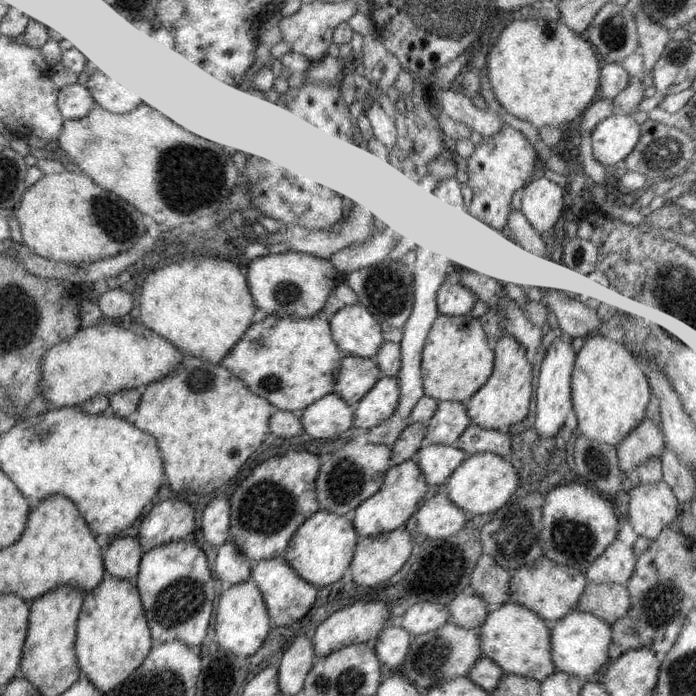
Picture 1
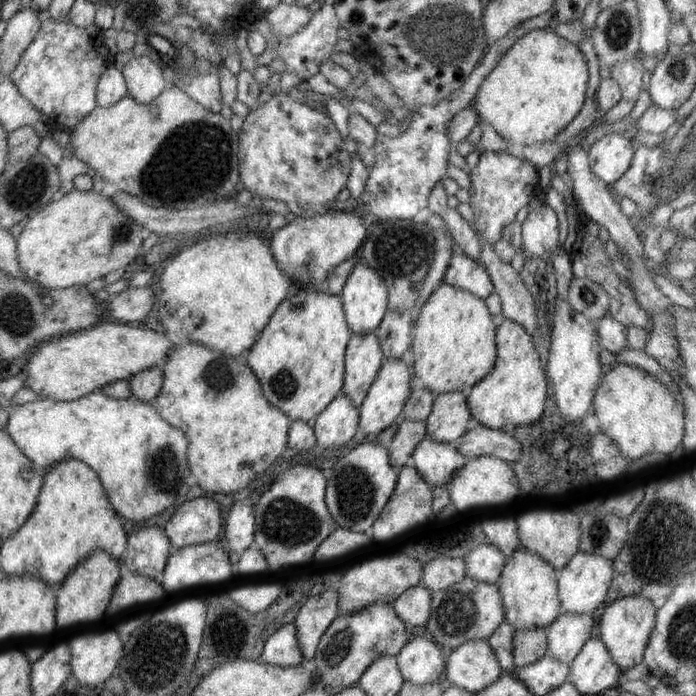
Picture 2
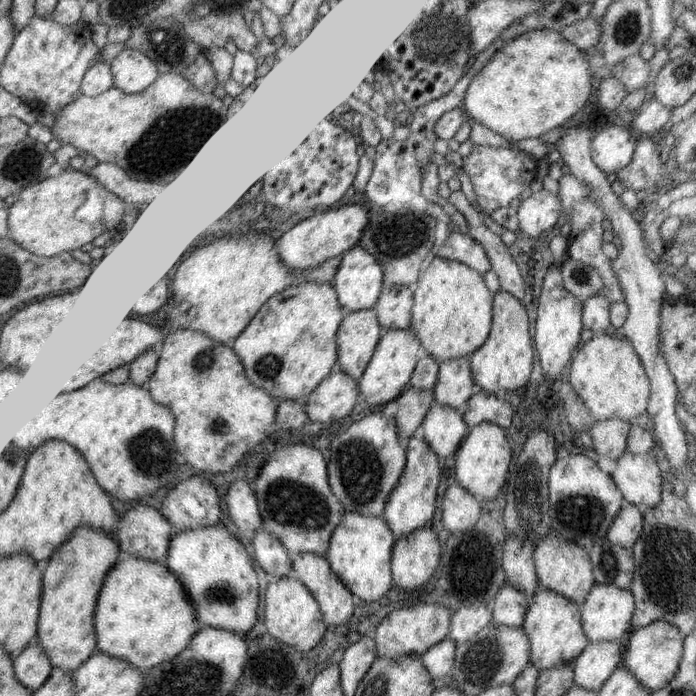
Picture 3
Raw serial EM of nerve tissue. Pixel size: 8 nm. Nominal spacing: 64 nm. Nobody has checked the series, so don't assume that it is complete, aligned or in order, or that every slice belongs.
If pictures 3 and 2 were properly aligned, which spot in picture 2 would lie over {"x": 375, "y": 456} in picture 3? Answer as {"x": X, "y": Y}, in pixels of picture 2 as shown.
{"x": 368, "y": 477}

